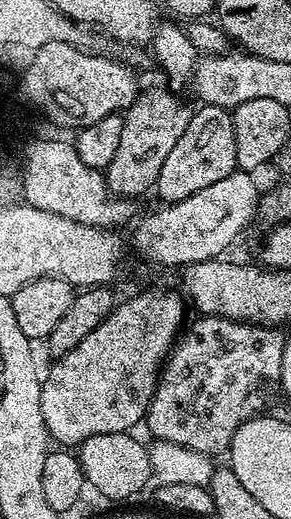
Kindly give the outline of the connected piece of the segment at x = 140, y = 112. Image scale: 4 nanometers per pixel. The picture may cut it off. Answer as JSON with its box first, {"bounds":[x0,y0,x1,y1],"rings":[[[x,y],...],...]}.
{"bounds":[106,91,190,198],"rings":[[[141,91],[136,100],[123,113],[124,125],[118,143],[118,150],[106,169],[108,188],[113,196],[137,198],[155,185],[162,170],[162,162],[174,150],[182,130],[186,130],[190,108],[187,108],[172,92]]]}

